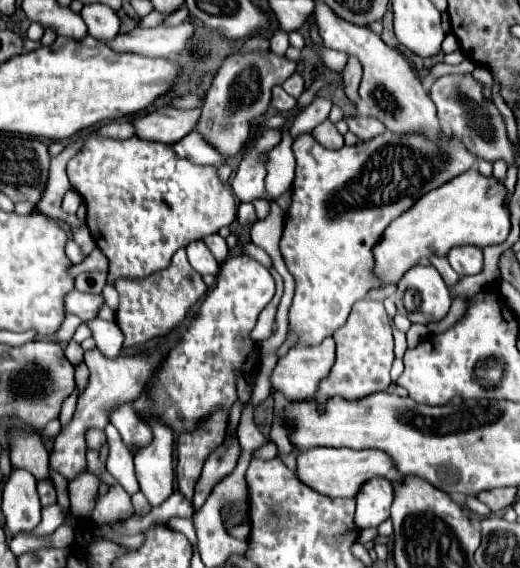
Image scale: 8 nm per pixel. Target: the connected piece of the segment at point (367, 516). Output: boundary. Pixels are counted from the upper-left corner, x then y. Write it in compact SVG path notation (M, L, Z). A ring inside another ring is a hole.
M371 479L361 487L355 511L355 523L361 531L369 527L377 529L385 519L389 519L393 493L393 485L389 485L387 479Z

